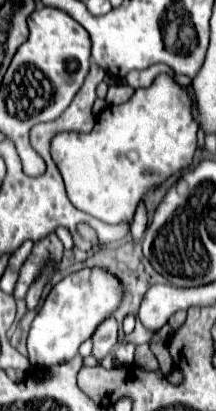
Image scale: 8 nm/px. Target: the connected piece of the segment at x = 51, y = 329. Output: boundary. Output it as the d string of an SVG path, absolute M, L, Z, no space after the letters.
M82 268L80 272L68 274L62 278L52 290L36 318L32 320L26 348L30 362L44 370L56 364L64 364L78 354L78 348L84 340L92 338L96 326L108 318L122 300L122 288L116 276L100 270L100 268Z

